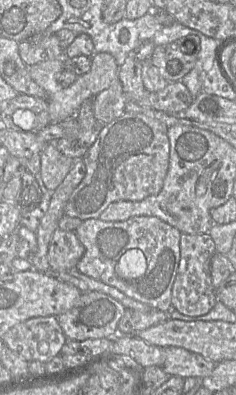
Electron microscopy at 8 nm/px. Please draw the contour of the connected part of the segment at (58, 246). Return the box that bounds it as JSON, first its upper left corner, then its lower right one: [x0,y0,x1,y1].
[48,228,85,271]

